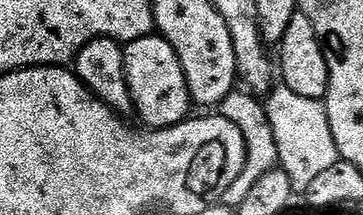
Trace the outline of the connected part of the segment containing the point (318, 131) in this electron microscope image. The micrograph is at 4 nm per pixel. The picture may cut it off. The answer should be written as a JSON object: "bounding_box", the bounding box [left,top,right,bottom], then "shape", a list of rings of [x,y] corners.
{"bounding_box":[263,85,339,193],"shape":[[[277,85],[269,92],[263,104],[275,135],[280,170],[287,173],[294,192],[303,193],[311,181],[315,181],[339,161],[324,102],[311,97],[299,97],[299,93],[292,89]]]}

